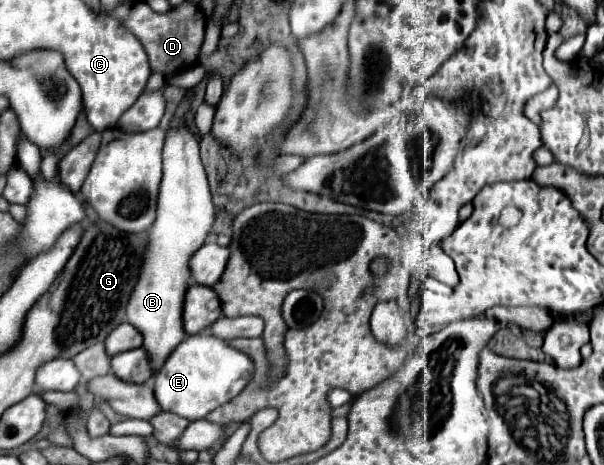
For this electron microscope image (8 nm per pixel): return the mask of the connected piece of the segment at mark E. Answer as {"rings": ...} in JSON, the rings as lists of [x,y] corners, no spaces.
{"rings":[[[210,332],[186,336],[168,356],[164,366],[154,376],[154,394],[162,410],[170,410],[188,420],[206,418],[218,406],[230,402],[252,380],[254,362],[240,350],[234,350],[226,340]]]}

